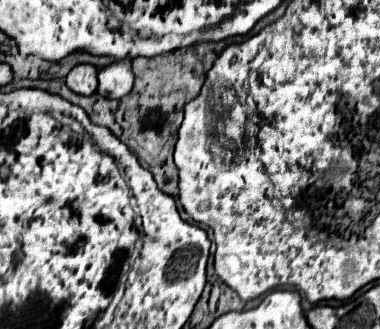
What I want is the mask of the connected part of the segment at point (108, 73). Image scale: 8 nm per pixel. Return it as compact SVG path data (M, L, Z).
M122 60L116 62L108 68L102 68L98 74L98 92L104 94L104 98L112 98L112 100L120 100L122 96L126 96L132 90L132 70L130 70L130 60Z

